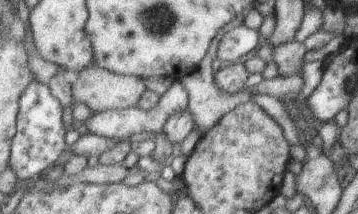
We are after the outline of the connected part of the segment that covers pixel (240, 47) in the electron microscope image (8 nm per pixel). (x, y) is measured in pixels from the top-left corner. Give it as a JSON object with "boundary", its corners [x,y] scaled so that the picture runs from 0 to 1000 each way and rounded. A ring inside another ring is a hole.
{"boundary":[[[662,117],[620,168],[603,262],[623,304],[645,299],[707,243],[732,201],[735,168],[721,140]]]}

